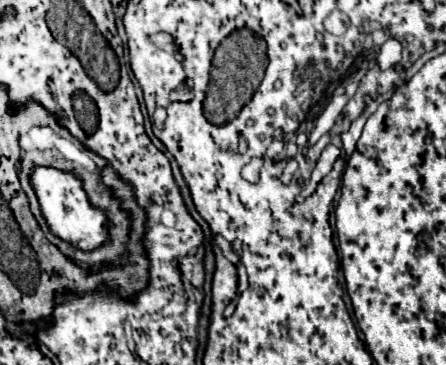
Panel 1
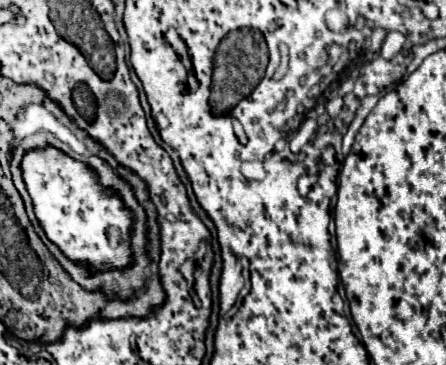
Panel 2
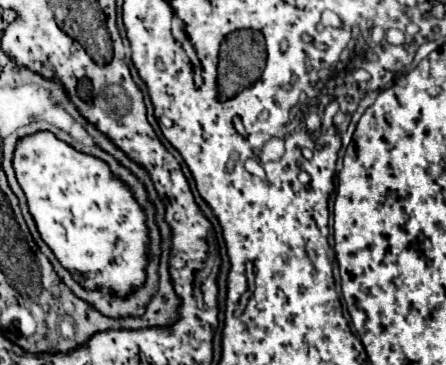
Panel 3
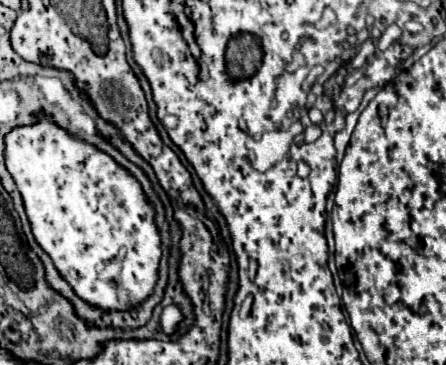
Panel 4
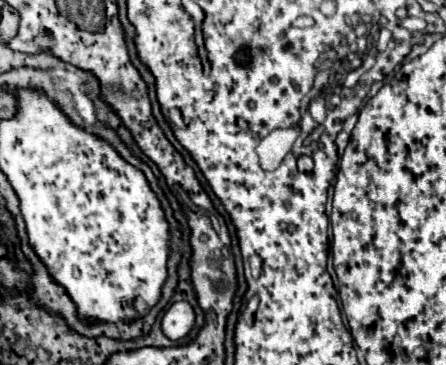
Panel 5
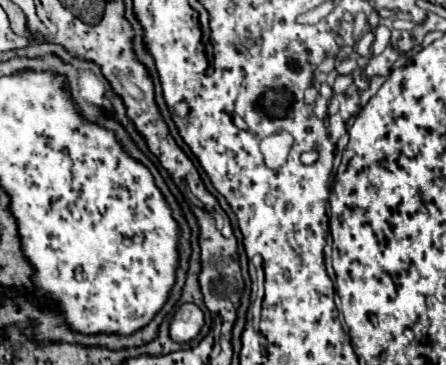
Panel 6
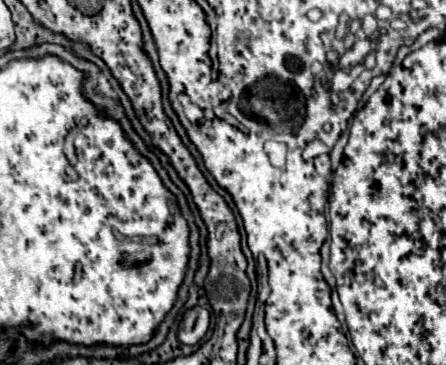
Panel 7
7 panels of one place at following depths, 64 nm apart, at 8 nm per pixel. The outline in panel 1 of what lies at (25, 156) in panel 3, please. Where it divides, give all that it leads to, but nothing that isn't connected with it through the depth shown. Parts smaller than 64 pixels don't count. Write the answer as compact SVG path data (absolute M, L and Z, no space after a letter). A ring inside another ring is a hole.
M36 168L30 182L38 194L42 214L56 236L60 236L62 240L68 240L70 244L74 244L82 250L92 250L106 240L104 212L100 212L88 204L88 198L80 186L80 180L76 180L68 172L60 172L54 168Z

